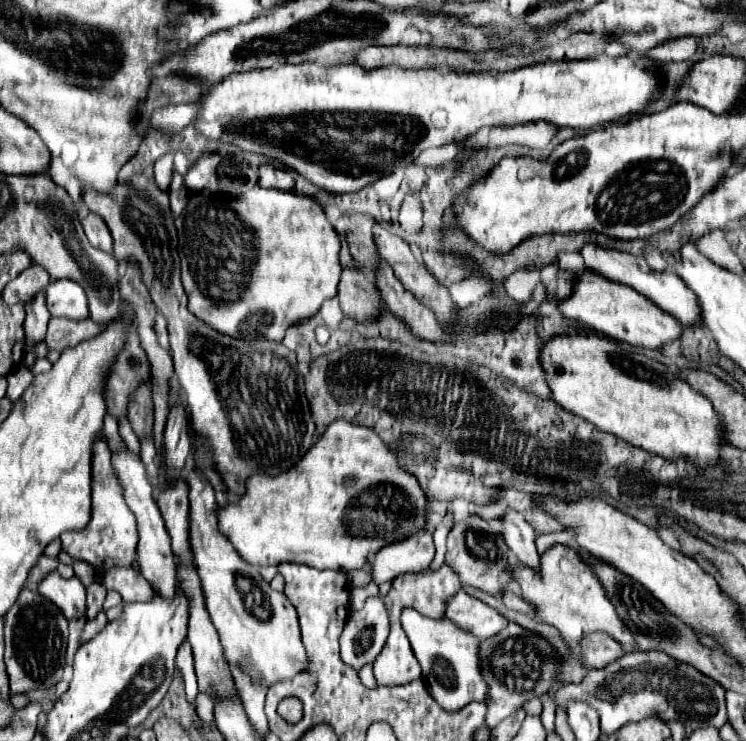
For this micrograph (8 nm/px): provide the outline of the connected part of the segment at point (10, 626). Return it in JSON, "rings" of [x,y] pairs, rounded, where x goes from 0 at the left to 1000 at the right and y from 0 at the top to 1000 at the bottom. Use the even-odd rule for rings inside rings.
{"rings":[[[29,795],[19,822],[5,833],[5,868],[8,868],[8,906],[13,914],[16,935],[35,935],[43,930],[70,927],[83,916],[88,897],[91,838],[83,825],[56,806],[51,798]]]}

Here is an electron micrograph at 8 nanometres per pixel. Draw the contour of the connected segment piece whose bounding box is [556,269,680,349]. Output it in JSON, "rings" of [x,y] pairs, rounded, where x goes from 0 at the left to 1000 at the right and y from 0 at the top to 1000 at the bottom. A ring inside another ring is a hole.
{"rings":[[[788,363],[775,368],[767,385],[767,398],[745,409],[748,409],[748,420],[759,430],[775,433],[796,444],[799,449],[810,449],[812,455],[820,455],[826,460],[836,460],[853,468],[879,471],[912,455],[912,436],[906,433],[906,428],[887,420],[882,412],[877,412],[871,404],[858,398],[845,385],[818,379],[812,374],[791,368]]]}

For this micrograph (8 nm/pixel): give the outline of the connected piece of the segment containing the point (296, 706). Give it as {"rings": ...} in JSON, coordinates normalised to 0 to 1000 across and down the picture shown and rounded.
{"rings":[[[386,941],[386,943],[375,946],[373,962],[375,962],[383,973],[397,976],[397,973],[405,970],[405,949],[402,949],[397,941]]]}

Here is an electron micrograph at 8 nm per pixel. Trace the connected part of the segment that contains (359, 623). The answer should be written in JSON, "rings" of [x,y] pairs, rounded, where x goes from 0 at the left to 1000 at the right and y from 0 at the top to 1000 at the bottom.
{"rings":[[[509,803],[493,806],[491,816],[464,838],[456,860],[456,884],[475,903],[499,895],[512,879],[523,852],[520,819]]]}

